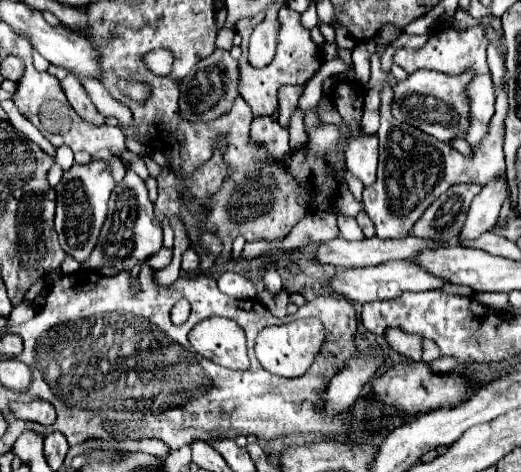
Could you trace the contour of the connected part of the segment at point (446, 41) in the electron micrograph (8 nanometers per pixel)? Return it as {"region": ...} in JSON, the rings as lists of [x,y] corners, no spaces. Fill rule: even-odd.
{"region":[[[478,24],[474,28],[468,28],[464,32],[456,32],[452,28],[438,28],[436,32],[432,32],[432,38],[428,40],[428,44],[416,52],[412,50],[398,50],[394,56],[394,64],[402,66],[408,74],[420,70],[420,68],[428,68],[428,70],[436,70],[442,74],[450,74],[450,76],[458,76],[462,72],[474,72],[474,74],[482,74],[488,72],[488,64],[486,64],[486,32],[484,26]]]}

